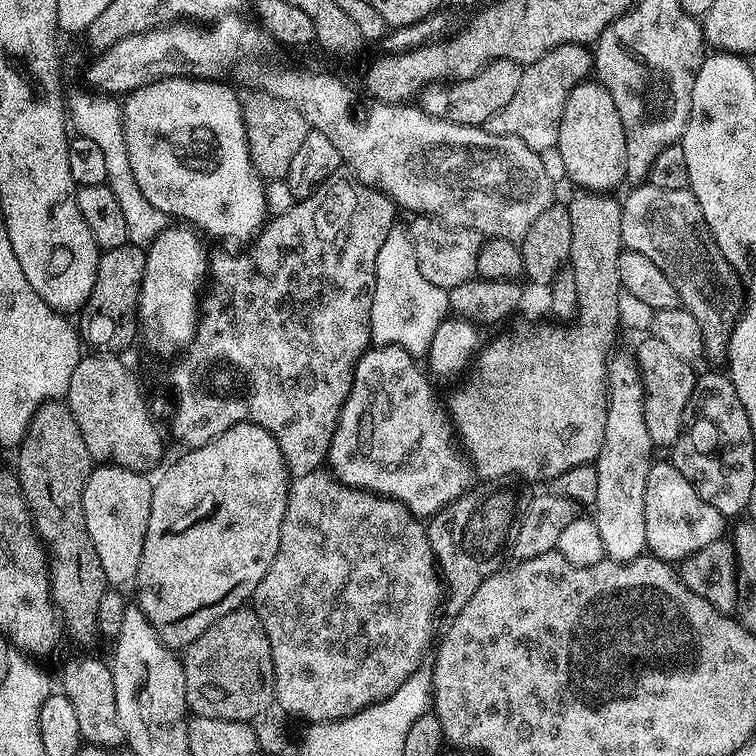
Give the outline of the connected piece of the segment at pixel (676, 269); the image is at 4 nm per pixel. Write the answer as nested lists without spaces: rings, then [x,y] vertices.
[[[644,182],[631,189],[628,197],[623,197],[622,210],[622,238],[623,247],[627,250],[638,250],[638,254],[646,254],[678,292],[678,298],[686,311],[694,316],[701,327],[703,355],[712,360],[723,361],[728,350],[728,339],[732,328],[742,311],[742,281],[735,275],[732,267],[726,262],[722,250],[714,242],[711,232],[700,218],[700,207],[694,194],[688,188],[682,190],[658,190],[658,186]]]

